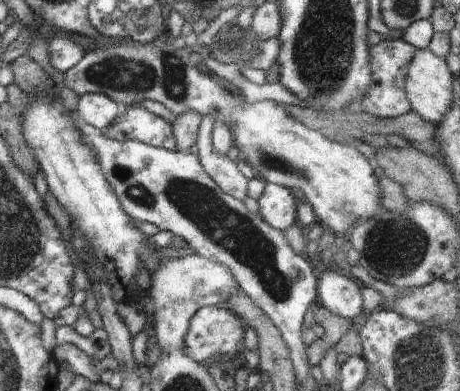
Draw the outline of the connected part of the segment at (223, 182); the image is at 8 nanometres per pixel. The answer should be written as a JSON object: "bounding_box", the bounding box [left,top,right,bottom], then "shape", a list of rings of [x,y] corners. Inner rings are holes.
{"bounding_box":[196,113,249,203],"shape":[[[211,113],[207,115],[209,117],[202,118],[196,140],[196,147],[199,151],[198,159],[206,173],[220,186],[222,191],[244,203],[249,179],[238,170],[236,164],[226,154],[221,154],[214,147],[212,132],[215,117]]]}

